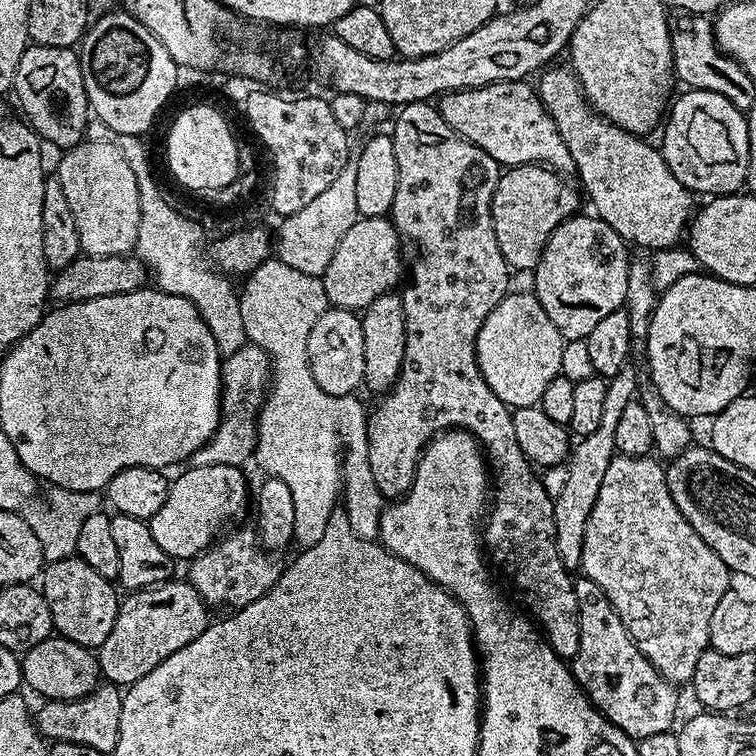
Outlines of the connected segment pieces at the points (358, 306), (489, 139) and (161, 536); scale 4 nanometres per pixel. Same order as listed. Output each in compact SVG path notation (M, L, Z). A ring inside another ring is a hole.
M379 216L378 218L359 217L359 220L354 222L354 226L343 235L334 256L330 259L330 264L326 266L323 274L324 293L329 305L334 308L363 310L367 308L370 302L374 302L374 298L393 291L397 287L395 284L398 283L397 285L399 285L401 283L400 275L403 272L405 275L406 272L404 256L400 253L400 244L402 245L402 237L388 216Z
M500 80L497 84L488 84L485 88L464 88L460 92L445 92L438 100L440 117L447 122L460 136L464 136L472 144L476 144L490 158L494 158L501 166L517 164L543 164L551 166L561 174L573 171L570 150L550 114L540 101L537 89L524 80Z
M206 465L188 466L186 468L185 472L177 480L173 479L169 483L166 503L162 505L162 510L158 510L158 514L154 514L154 518L148 521L150 534L154 534L154 542L158 542L158 546L162 546L162 550L166 550L166 554L176 562L180 562L180 560L184 560L183 562L191 561L193 556L198 556L207 550L225 529L240 522L235 522L235 520L242 519L244 511L247 508L249 511L250 508L248 480L244 477L245 469L243 467Z

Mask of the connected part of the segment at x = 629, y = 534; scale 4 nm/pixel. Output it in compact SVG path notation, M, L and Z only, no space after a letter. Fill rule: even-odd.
M617 454L610 462L602 481L602 490L598 490L598 502L594 502L594 510L590 510L590 522L586 522L580 568L587 579L602 586L606 598L614 606L618 618L622 618L644 657L667 680L683 686L691 681L698 658L709 647L710 618L722 594L730 591L730 573L722 558L718 558L718 554L714 554L714 550L696 533L694 526L686 522L668 489L664 477L665 465L659 459L652 459L651 455Z

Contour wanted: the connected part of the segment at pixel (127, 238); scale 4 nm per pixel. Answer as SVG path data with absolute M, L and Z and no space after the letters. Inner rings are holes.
M85 138L61 156L58 179L78 226L81 249L90 256L129 255L140 229L140 191L122 150L108 138Z

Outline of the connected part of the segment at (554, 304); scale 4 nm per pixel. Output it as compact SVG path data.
M595 214L587 215L571 216L570 219L563 220L552 231L534 269L536 298L565 341L587 341L590 330L594 330L594 326L598 326L598 322L602 322L602 318L606 318L606 314L614 314L624 308L624 299L626 298L630 263L629 245L605 220L601 220Z

